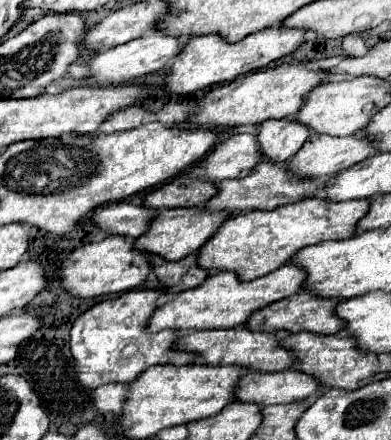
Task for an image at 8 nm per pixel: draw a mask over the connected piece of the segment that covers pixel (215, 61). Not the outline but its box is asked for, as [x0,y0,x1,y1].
[164,26,304,94]

